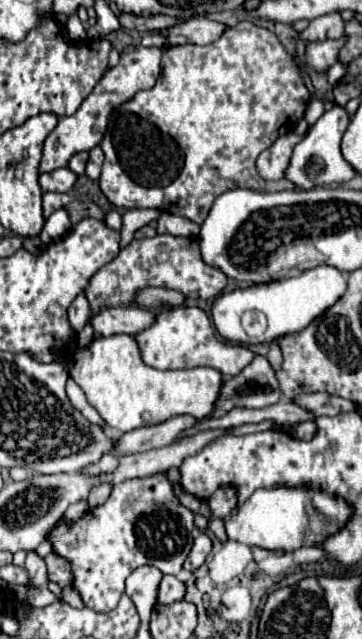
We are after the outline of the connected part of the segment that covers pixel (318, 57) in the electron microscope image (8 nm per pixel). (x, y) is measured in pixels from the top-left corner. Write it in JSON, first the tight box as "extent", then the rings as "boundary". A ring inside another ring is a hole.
{"extent":[307,36,345,72],"boundary":[[[345,36],[339,40],[323,40],[323,42],[313,42],[307,44],[307,62],[317,70],[317,72],[327,72],[329,66],[337,62],[337,52],[345,44]]]}

